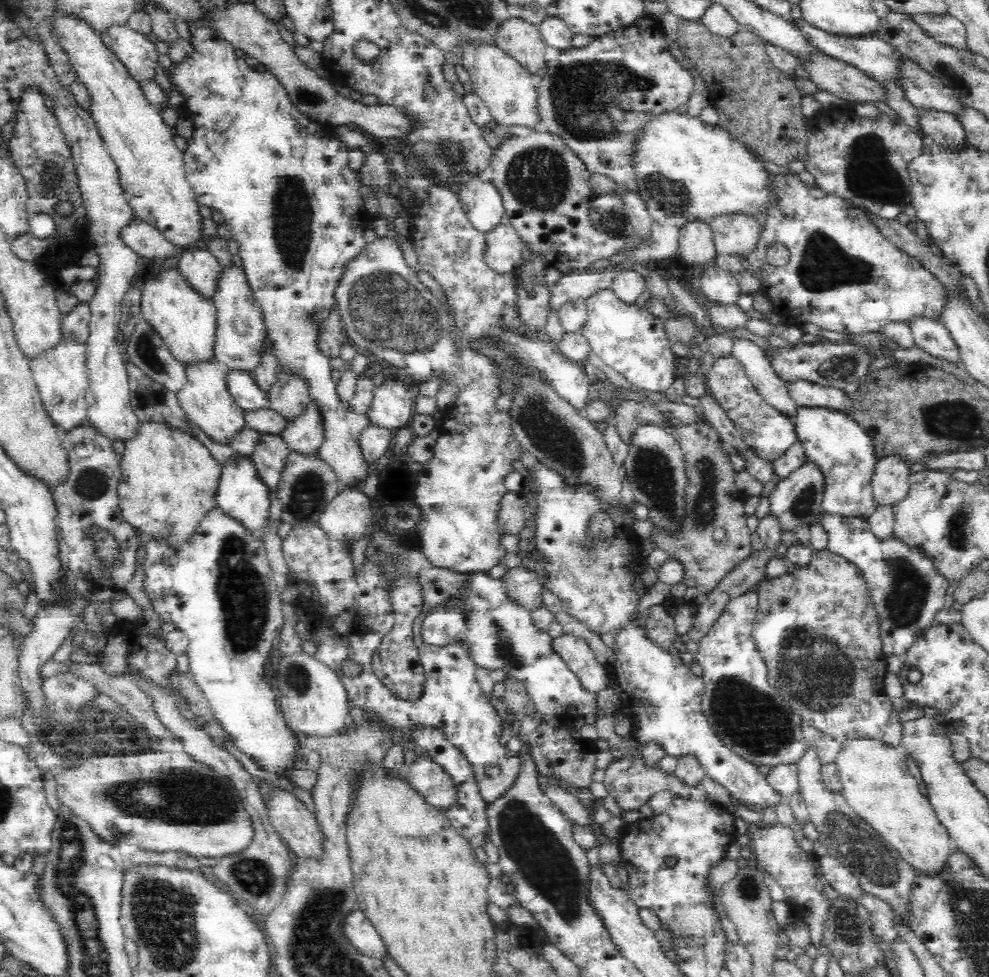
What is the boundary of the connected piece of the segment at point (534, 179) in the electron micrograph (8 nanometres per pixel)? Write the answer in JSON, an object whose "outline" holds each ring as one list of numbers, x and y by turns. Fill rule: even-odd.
{"outline":[[538,129,526,137,505,134,501,146,494,150,488,171,495,187,501,192,505,217,518,231,523,242,529,243,534,251,546,255,546,259,550,261,548,267,556,268,562,273,583,272,595,261,610,260,615,254,625,254,630,258,638,248,646,248,646,244,650,244,651,234,629,229,625,235,614,238,597,232,591,226,588,202,592,194,586,189,586,178,590,172,562,139,548,131]]}

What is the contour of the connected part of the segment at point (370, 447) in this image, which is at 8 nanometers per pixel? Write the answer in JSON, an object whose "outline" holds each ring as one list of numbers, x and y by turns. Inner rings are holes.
{"outline":[[368,423,359,434,359,445,365,459,372,463,388,454,396,430]]}

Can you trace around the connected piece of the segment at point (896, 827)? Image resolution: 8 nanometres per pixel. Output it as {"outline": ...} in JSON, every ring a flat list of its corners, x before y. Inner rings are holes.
{"outline":[[866,737,851,738,839,746,834,764,842,782,840,794,856,814,884,836,917,872,942,868,952,848,947,830,938,820,930,801,920,793,901,749]]}

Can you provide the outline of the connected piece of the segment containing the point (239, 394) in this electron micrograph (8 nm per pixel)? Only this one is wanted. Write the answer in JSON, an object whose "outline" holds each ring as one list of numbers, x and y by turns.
{"outline":[[231,370,227,383,234,400,245,413,256,412,269,406,268,393,256,384,254,372]]}

